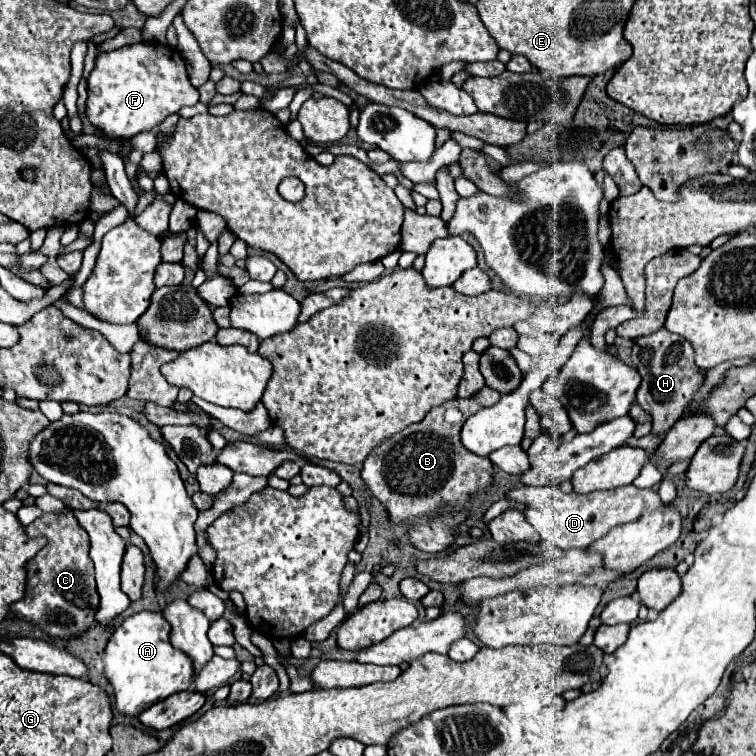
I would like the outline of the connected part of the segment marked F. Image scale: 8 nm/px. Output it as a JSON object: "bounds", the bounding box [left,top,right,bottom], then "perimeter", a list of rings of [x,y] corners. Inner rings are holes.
{"bounds":[86,42,198,138],"perimeter":[[[140,42],[96,56],[94,70],[88,76],[86,116],[110,138],[132,138],[144,130],[154,130],[182,106],[194,106],[198,96],[178,50],[164,44]]]}

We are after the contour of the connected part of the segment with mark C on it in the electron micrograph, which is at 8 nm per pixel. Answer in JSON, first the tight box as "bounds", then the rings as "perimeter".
{"bounds":[12,510,98,638],"perimeter":[[[72,510],[64,514],[44,514],[26,526],[30,538],[46,536],[48,544],[28,562],[28,582],[24,600],[12,606],[12,612],[40,628],[52,638],[74,638],[94,626],[94,612],[98,608],[98,592],[94,582],[94,564],[88,556],[90,540],[84,528],[74,520]]]}

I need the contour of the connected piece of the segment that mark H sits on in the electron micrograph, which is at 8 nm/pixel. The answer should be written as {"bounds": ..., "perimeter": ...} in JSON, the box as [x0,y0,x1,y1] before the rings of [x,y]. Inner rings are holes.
{"bounds":[632,328,704,436],"perimeter":[[[660,328],[658,332],[634,342],[632,364],[642,376],[642,384],[636,392],[636,402],[652,416],[652,432],[656,436],[664,436],[684,414],[686,406],[692,400],[692,394],[698,392],[698,388],[704,384],[704,378],[698,372],[700,368],[694,364],[692,344],[682,336]]]}

